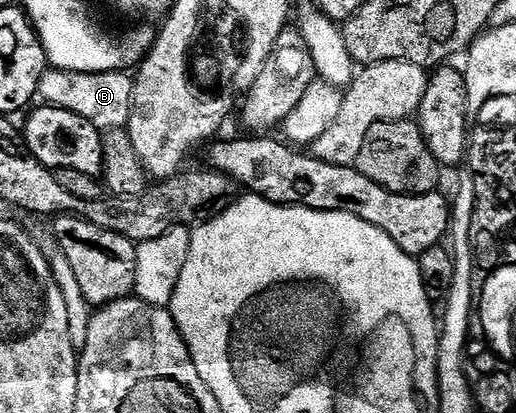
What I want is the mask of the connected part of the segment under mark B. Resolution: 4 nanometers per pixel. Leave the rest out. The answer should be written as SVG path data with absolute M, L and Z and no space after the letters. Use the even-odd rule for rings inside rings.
M48 67L43 73L38 99L44 105L63 107L73 114L81 115L86 121L100 130L126 128L131 117L131 103L135 85L126 71L117 72L70 72L60 68Z

